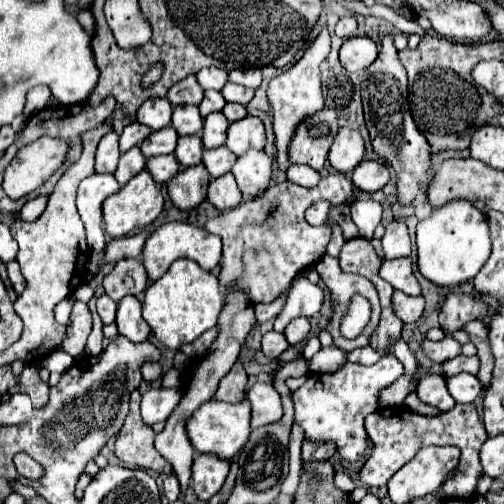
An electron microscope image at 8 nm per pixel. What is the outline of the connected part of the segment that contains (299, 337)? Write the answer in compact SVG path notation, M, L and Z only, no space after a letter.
M295 318L291 320L291 324L285 328L285 338L289 340L289 344L299 344L303 342L311 332L311 320L309 318Z

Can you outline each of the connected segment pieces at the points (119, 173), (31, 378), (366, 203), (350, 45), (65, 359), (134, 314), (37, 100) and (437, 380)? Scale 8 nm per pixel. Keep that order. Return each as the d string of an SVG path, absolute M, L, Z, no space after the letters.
M131 148L125 154L121 154L119 158L119 166L115 170L115 178L117 182L123 186L125 182L129 182L135 174L139 174L145 168L145 156L141 154L139 148Z
M27 364L27 366L23 368L23 372L21 372L21 382L19 382L17 390L29 394L35 408L45 406L47 400L49 400L49 396L47 396L47 394L49 394L49 386L39 378L39 370L37 370L35 364L33 364L33 366Z
M355 200L351 206L351 218L359 228L359 236L371 240L373 230L381 222L381 204L375 200Z
M367 36L345 40L339 52L341 64L351 72L363 72L375 62L375 58L377 58L377 44Z
M55 350L45 362L41 362L41 368L47 368L49 372L63 372L73 364L73 358L69 354L63 354L63 350Z
M127 296L117 306L117 328L119 334L127 336L131 342L147 340L151 328L141 316L141 302L135 296Z
M35 86L33 90L27 92L27 102L25 102L25 116L33 116L35 112L47 108L51 90L47 86Z
M427 374L421 376L419 384L417 384L417 396L421 402L439 408L441 412L447 412L455 406L453 396L447 392L447 384L445 378L439 374Z

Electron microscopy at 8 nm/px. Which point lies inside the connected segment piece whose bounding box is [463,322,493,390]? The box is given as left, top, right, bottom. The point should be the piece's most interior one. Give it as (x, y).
(477, 332)

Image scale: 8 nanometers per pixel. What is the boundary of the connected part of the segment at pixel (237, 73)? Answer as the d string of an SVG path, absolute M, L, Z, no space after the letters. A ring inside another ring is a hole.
M247 68L247 70L231 70L229 72L229 80L233 84L241 84L241 86L247 86L247 88L259 88L261 84L261 70L257 68Z

